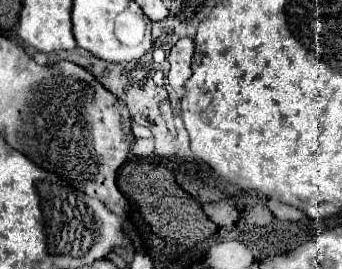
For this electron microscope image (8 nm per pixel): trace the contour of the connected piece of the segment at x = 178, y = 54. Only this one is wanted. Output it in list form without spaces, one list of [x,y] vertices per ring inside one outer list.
[[[189,37],[179,39],[171,47],[171,51],[167,53],[167,59],[169,59],[169,65],[171,65],[167,81],[175,91],[181,89],[183,83],[191,75],[191,57],[193,57],[193,39],[189,39]]]

